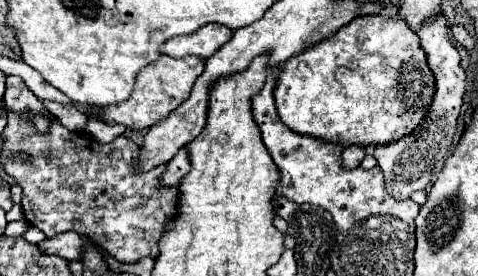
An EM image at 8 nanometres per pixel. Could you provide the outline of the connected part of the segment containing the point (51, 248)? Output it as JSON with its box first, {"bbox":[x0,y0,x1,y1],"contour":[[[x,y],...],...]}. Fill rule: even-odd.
{"bbox":[38,232,84,260],"contour":[[[66,232],[66,234],[60,234],[60,236],[54,236],[54,238],[46,238],[38,244],[40,252],[44,254],[56,254],[56,256],[62,256],[66,260],[78,260],[80,258],[80,250],[84,246],[84,238],[76,232]]]}

